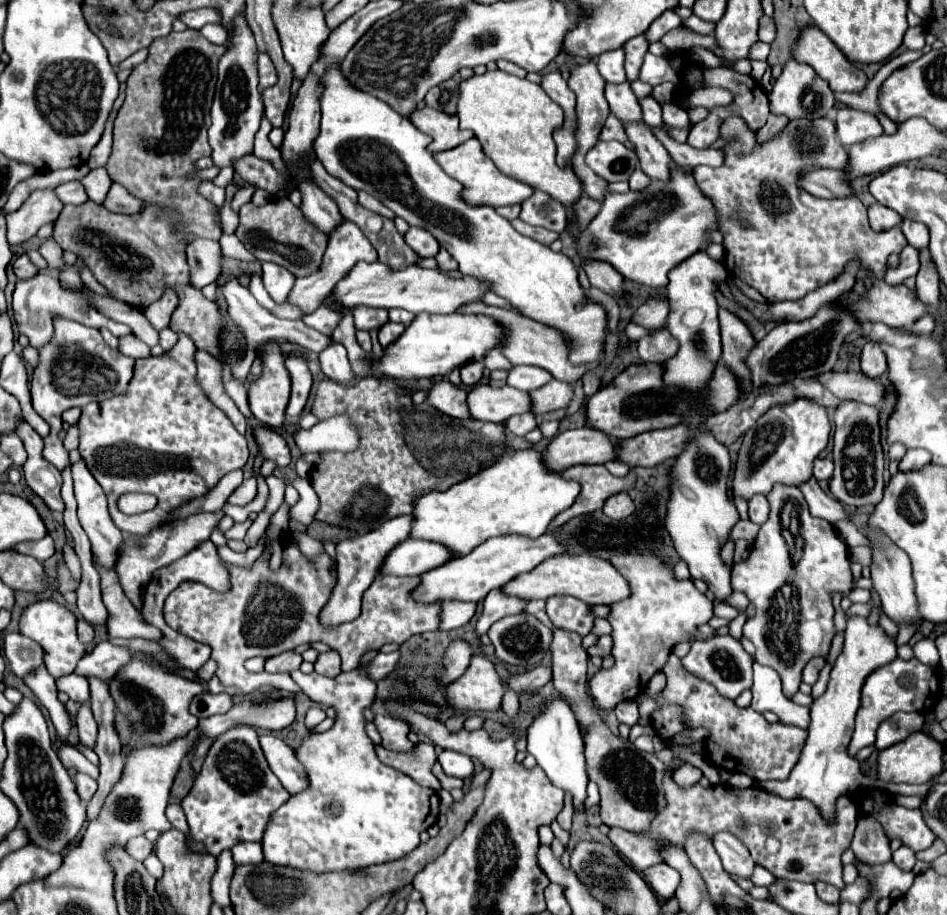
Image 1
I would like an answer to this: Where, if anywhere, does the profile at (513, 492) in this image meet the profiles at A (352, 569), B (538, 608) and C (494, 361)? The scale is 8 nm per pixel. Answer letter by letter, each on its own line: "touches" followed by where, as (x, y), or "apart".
A: touches (410, 526)
B: apart
C: apart

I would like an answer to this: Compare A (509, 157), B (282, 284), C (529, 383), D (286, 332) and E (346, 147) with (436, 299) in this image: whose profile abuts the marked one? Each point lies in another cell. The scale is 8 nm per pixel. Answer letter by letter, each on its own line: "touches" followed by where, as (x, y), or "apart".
A: apart
B: apart
C: apart
D: apart
E: touches (476, 277)

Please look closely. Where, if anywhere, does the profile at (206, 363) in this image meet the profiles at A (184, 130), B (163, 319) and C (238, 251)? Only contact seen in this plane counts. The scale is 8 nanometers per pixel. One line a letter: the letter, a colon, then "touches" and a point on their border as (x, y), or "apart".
A: touches (208, 352)
B: apart
C: apart

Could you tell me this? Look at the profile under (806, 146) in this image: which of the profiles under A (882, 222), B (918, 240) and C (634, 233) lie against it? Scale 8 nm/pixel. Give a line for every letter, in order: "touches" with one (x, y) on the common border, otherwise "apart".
A: touches (877, 230)
B: touches (904, 234)
C: touches (707, 197)

